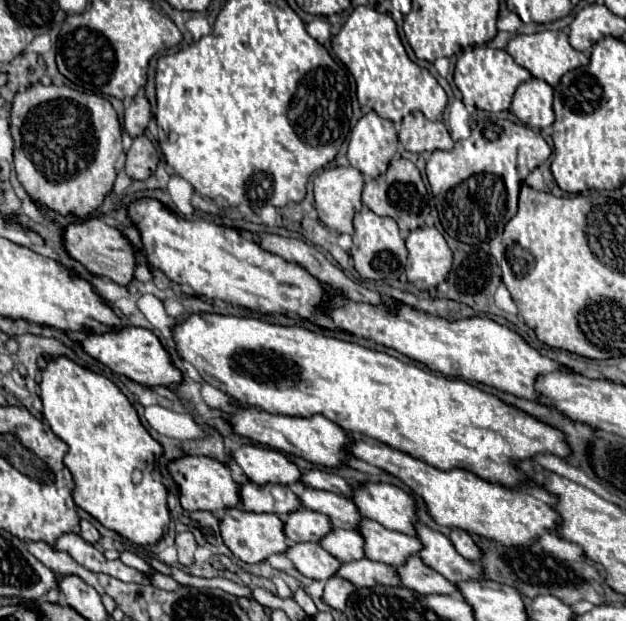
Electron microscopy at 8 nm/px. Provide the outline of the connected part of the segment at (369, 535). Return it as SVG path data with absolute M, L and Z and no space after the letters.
M363 519L359 531L365 537L365 555L371 561L381 561L397 567L401 561L405 561L405 557L421 551L421 541L415 537L399 531L389 531L371 519Z

